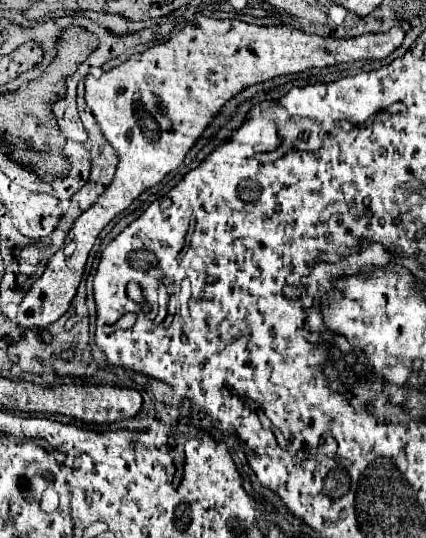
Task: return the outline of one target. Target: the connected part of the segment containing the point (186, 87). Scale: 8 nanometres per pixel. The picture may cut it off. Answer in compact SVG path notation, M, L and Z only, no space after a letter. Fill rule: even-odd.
M197 17L193 23L185 25L177 35L173 35L167 43L155 45L143 53L131 55L125 63L113 67L111 71L105 71L97 79L87 77L85 101L91 107L95 119L99 121L105 139L109 139L115 151L119 153L117 173L111 185L107 187L107 191L103 191L101 197L87 211L83 211L81 217L75 219L73 227L69 229L65 237L65 245L49 259L43 275L25 293L19 305L17 323L21 327L45 327L57 321L61 315L65 315L81 283L89 251L97 235L103 231L103 227L115 215L125 211L145 189L157 185L167 173L171 173L183 163L189 149L195 145L201 133L213 123L213 117L223 109L223 105L229 99L233 99L235 95L239 95L243 89L251 85L269 81L279 75L291 75L291 73L313 69L313 67L329 67L329 65L357 61L357 59L385 59L401 45L403 37L405 37L405 31L401 27L393 27L387 33L365 33L353 39L325 39L319 35L303 33L293 25L259 27L259 25L251 25L251 23L235 21L235 19Z

